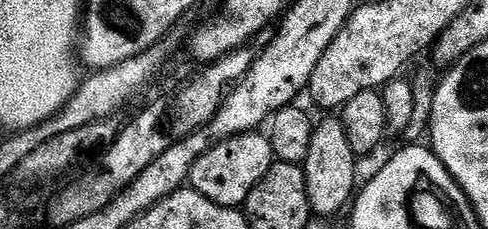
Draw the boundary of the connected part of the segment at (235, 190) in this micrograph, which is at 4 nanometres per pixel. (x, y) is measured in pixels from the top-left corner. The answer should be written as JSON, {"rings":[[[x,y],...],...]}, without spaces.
{"rings":[[[263,133],[232,135],[230,139],[214,144],[191,167],[190,190],[201,193],[209,201],[222,207],[242,208],[249,193],[262,181],[271,168],[273,156],[271,140]]]}

